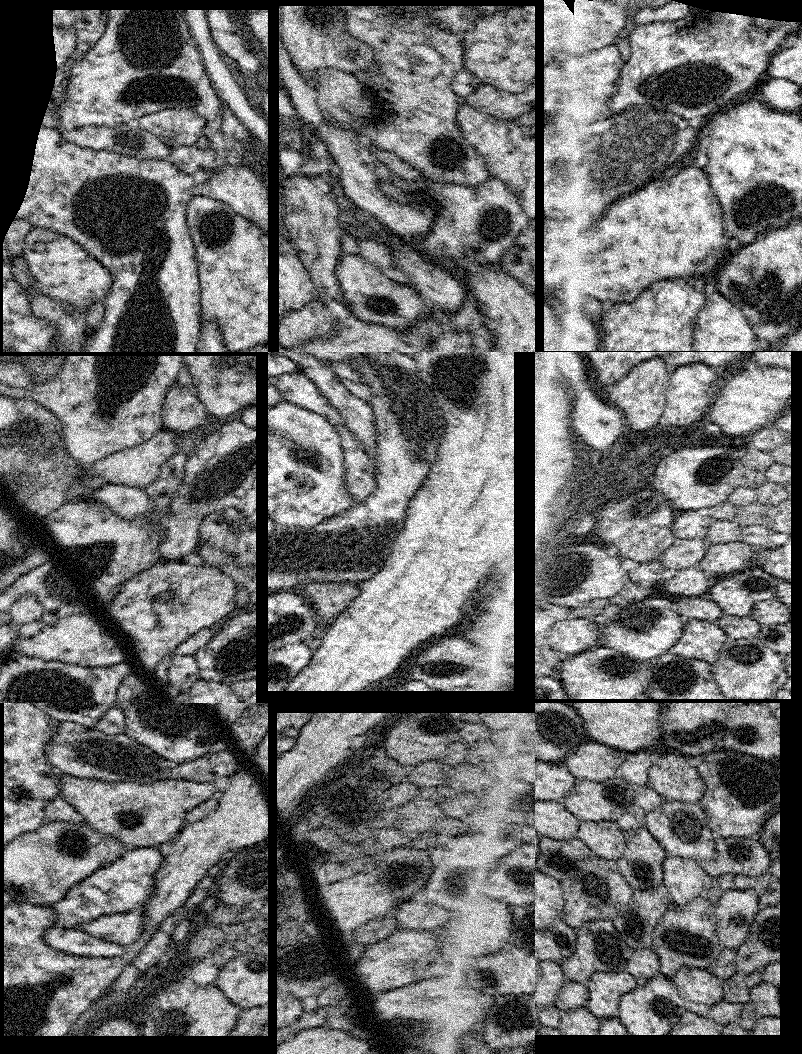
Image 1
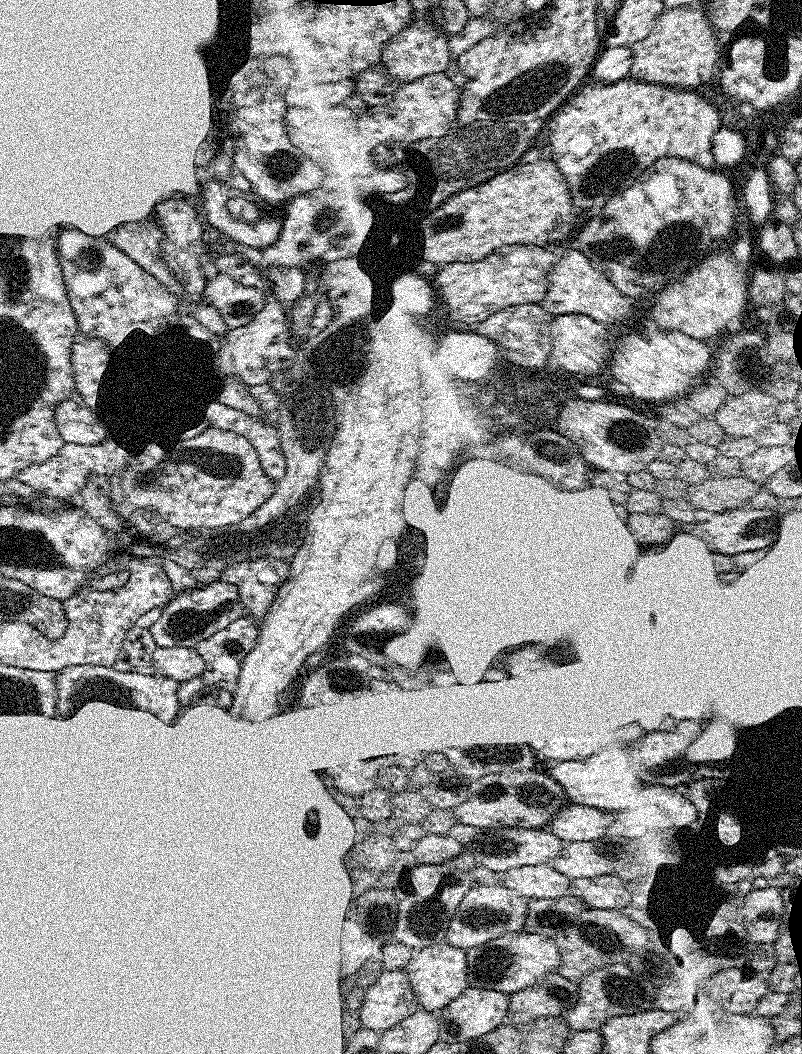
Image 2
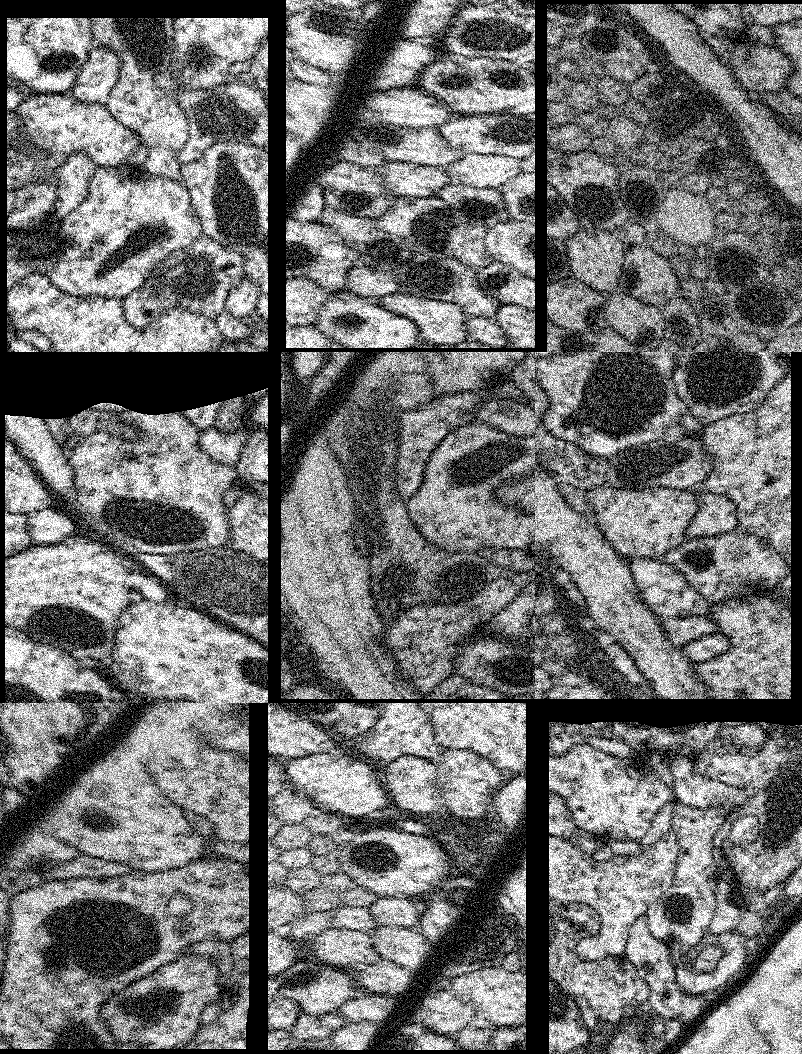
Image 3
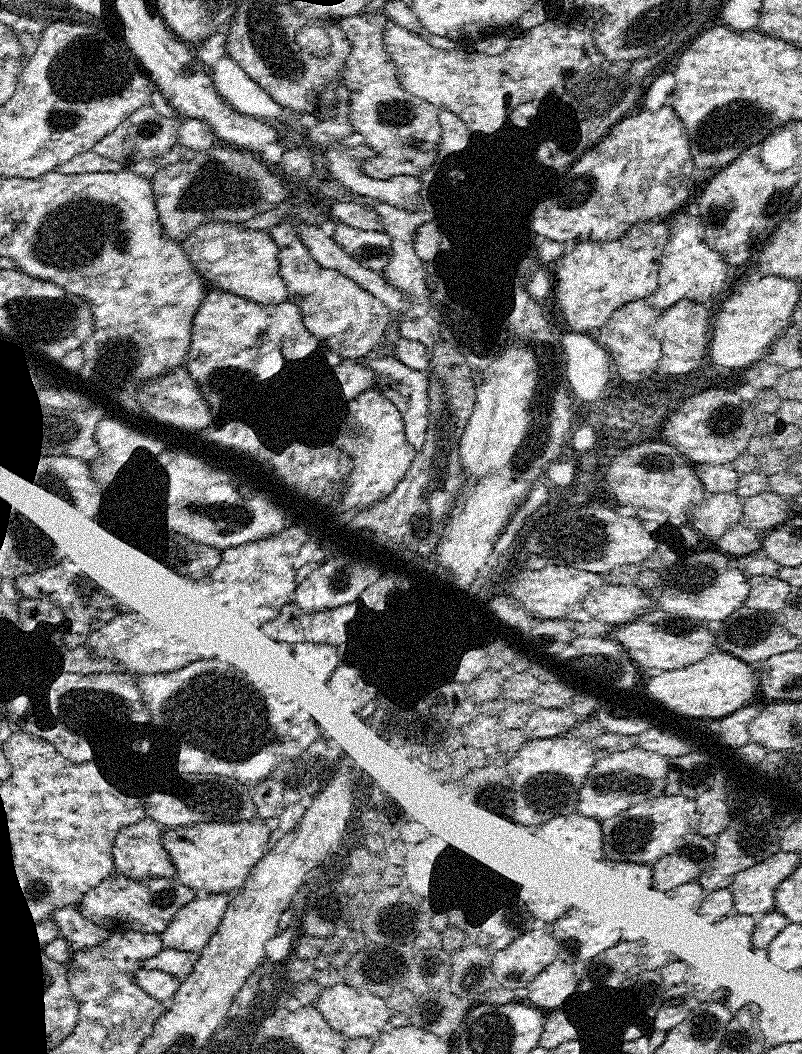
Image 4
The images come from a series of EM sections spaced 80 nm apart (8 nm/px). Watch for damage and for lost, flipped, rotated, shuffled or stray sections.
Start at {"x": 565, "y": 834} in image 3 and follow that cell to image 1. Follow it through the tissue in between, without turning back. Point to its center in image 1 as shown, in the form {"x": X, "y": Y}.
{"x": 598, "y": 23}

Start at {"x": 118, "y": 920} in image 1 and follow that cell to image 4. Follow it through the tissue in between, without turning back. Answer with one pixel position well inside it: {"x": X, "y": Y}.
{"x": 178, "y": 964}

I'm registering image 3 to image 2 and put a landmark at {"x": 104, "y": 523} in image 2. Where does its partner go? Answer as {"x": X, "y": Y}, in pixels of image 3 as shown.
{"x": 80, "y": 201}

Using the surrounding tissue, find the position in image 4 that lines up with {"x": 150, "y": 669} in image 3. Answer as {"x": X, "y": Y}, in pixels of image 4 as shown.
{"x": 663, "y": 181}

